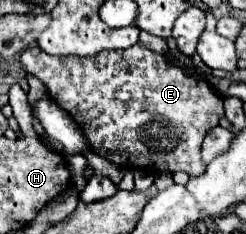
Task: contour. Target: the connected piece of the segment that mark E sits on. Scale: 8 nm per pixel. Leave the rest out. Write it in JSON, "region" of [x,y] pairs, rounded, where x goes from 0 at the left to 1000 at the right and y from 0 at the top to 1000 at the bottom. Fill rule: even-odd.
{"region":[[[569,175],[504,218],[407,218],[374,244],[211,244],[154,201],[114,201],[81,235],[81,286],[106,321],[187,363],[195,406],[325,534],[374,645],[431,671],[472,714],[569,722],[585,739],[829,739],[837,705],[813,679],[813,628],[837,568],[878,543],[894,491],[911,491],[902,415],[854,380],[829,329],[764,321],[740,286],[683,261],[675,235],[610,218]]]}

